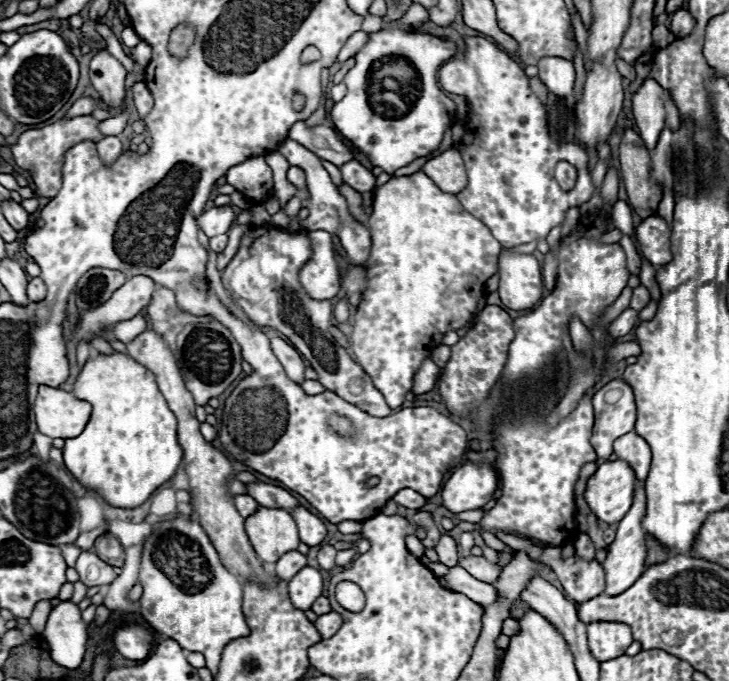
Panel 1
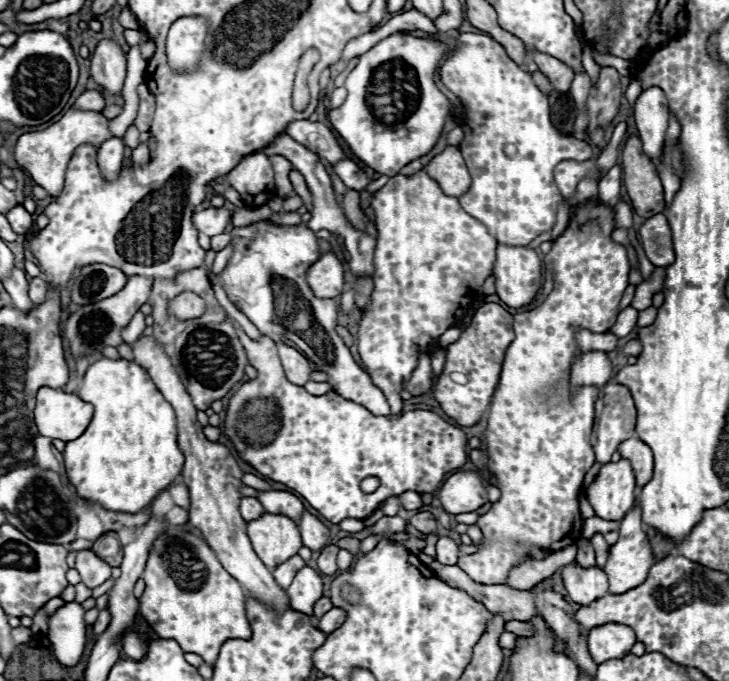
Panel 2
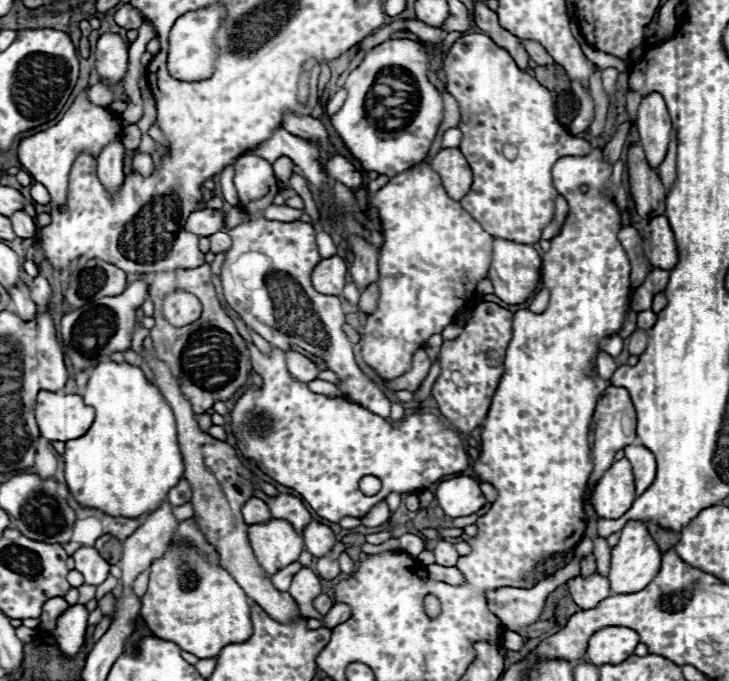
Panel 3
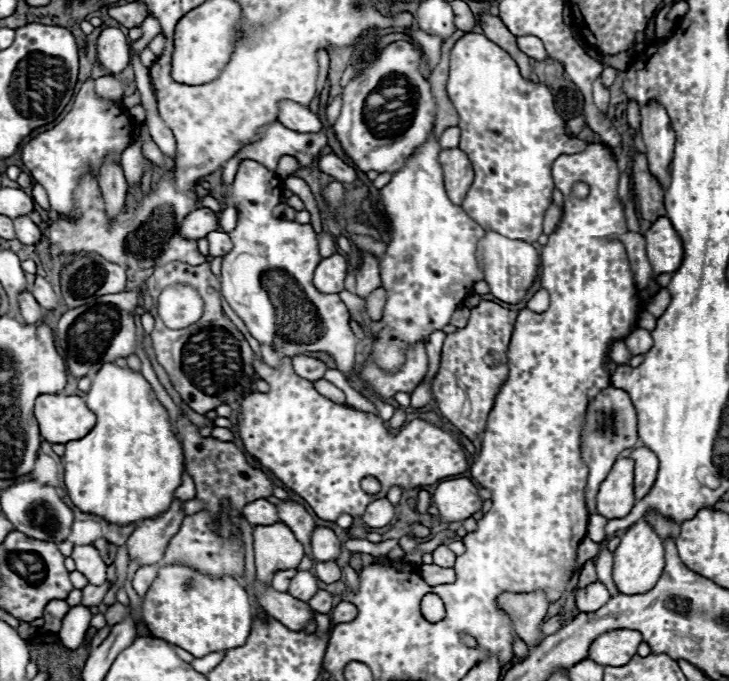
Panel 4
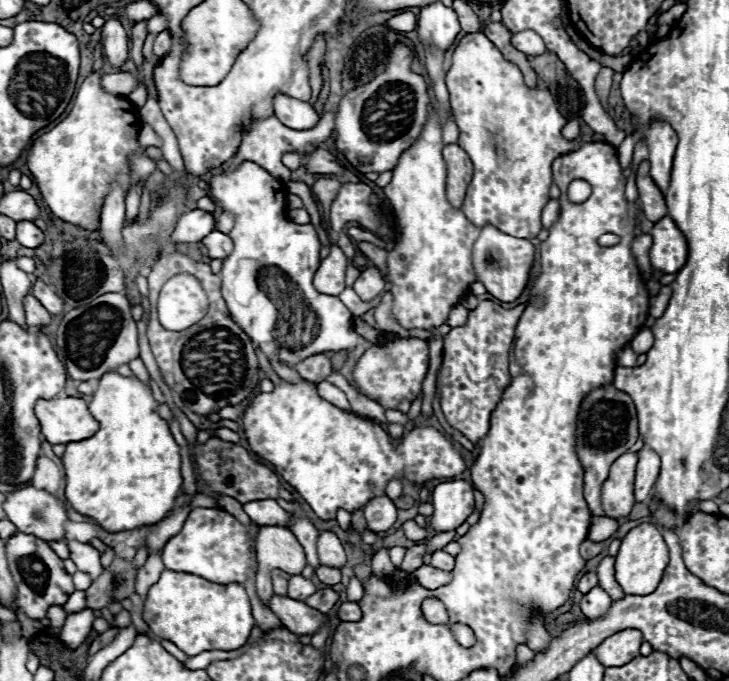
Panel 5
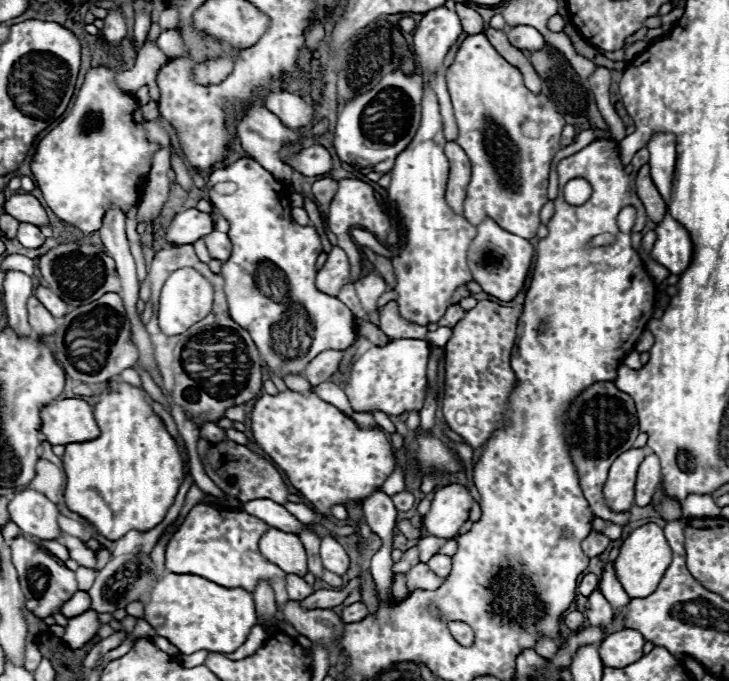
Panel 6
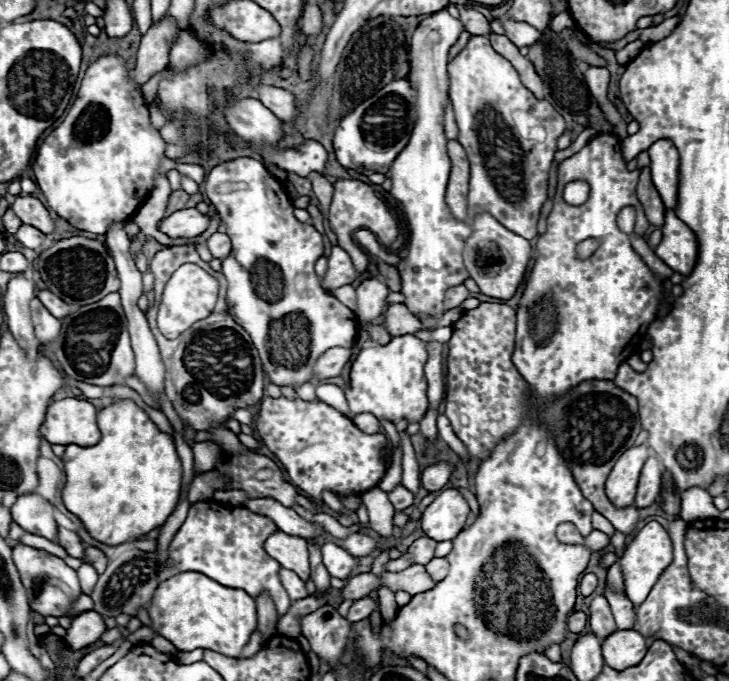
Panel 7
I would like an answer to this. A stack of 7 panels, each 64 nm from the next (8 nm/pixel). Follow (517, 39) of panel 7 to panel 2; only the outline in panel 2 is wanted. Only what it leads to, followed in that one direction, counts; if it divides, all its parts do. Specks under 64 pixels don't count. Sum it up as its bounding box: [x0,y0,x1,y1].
[532,50,574,92]

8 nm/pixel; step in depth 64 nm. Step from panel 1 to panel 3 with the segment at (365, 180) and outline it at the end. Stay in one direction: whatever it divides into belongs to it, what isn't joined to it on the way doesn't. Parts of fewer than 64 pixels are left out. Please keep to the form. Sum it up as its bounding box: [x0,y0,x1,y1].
[324,156,362,188]

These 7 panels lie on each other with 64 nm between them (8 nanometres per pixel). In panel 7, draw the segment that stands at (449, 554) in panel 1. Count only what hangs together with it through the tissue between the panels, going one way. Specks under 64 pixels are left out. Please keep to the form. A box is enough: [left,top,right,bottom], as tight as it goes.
[426,558,448,582]

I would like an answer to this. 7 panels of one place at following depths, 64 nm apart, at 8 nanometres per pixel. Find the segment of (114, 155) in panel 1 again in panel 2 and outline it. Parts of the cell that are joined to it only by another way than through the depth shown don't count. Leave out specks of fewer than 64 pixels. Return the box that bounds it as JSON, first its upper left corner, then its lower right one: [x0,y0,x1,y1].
[98,138,124,182]

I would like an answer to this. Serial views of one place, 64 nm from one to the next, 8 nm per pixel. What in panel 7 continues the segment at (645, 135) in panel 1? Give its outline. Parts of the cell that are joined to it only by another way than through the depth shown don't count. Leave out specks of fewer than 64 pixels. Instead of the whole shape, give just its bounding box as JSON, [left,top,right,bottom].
[648,140,680,210]

